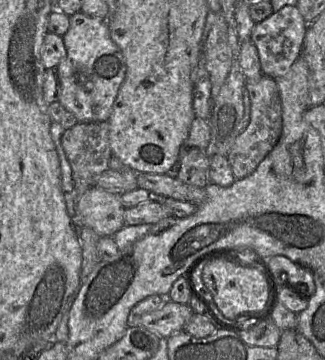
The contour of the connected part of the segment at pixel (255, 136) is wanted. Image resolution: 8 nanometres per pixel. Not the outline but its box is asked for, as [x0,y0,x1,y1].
[227,74,282,179]

